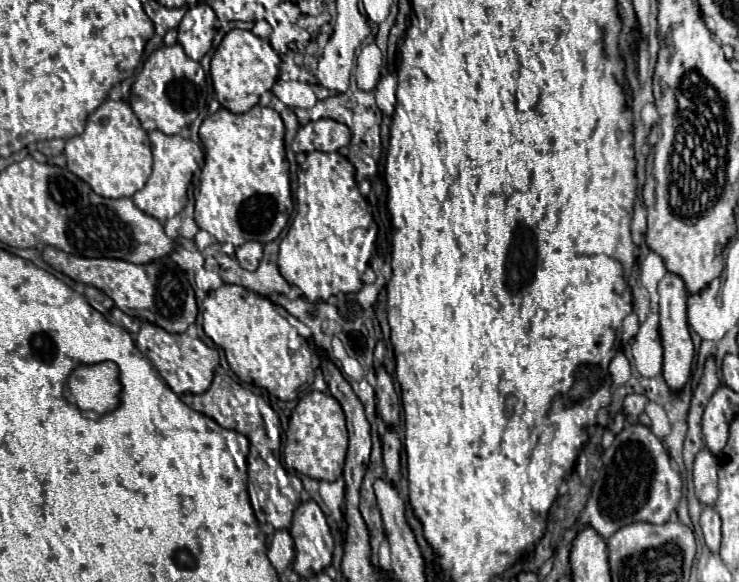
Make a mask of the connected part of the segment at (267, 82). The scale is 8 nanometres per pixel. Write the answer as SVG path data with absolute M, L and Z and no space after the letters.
M230 30L216 48L210 62L210 76L216 90L216 100L234 114L248 112L258 104L260 94L270 90L280 72L280 56L272 50L270 42L254 36L248 30Z

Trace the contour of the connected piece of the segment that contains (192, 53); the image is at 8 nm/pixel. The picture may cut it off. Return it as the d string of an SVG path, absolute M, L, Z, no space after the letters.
M208 4L192 6L178 24L178 42L192 60L200 60L212 46L216 14Z

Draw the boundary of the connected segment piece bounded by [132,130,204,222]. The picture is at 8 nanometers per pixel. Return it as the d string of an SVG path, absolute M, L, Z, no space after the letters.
M158 130L150 132L148 136L150 136L150 144L152 144L154 168L152 168L152 174L150 174L146 186L132 196L132 202L148 216L154 216L156 220L164 222L164 220L180 214L180 210L184 208L188 186L192 182L194 172L202 166L204 154L198 144L194 144L192 140L182 138L182 136L166 136Z

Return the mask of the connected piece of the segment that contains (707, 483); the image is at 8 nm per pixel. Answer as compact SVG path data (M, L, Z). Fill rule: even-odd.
M702 448L694 460L694 486L698 500L706 506L714 506L718 498L716 472L718 472L718 458L708 448Z

